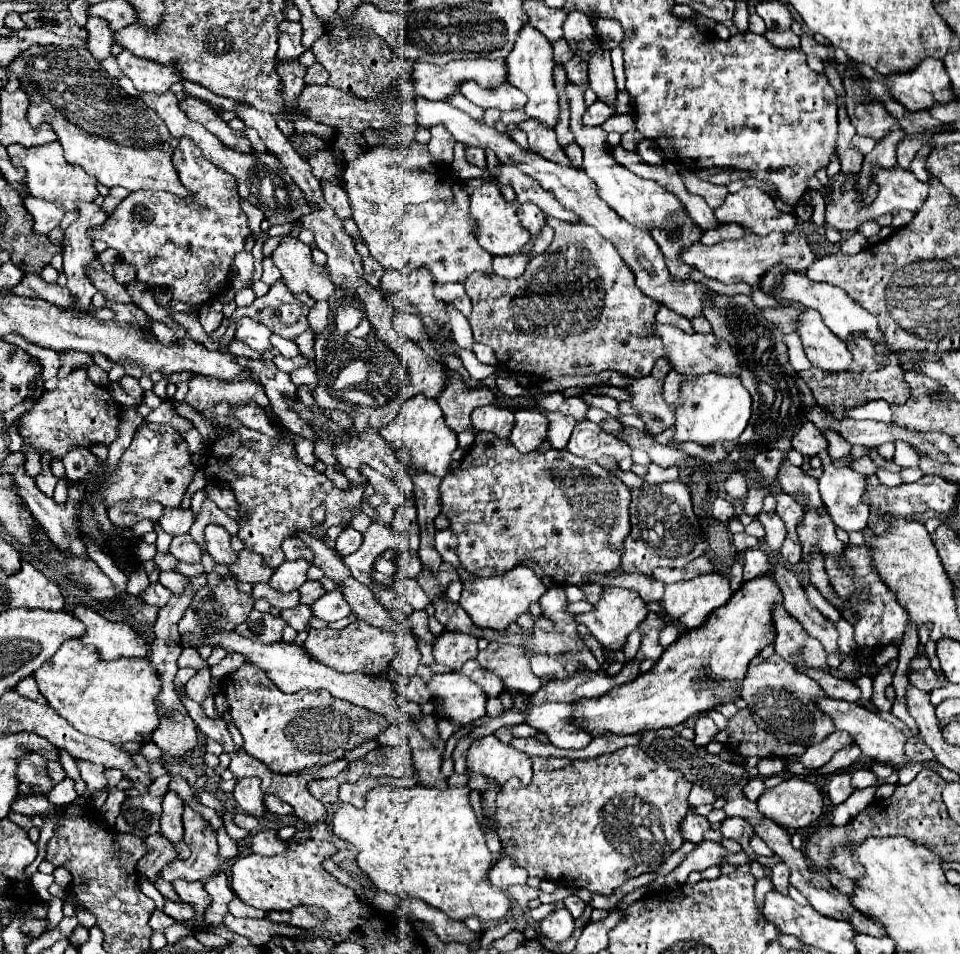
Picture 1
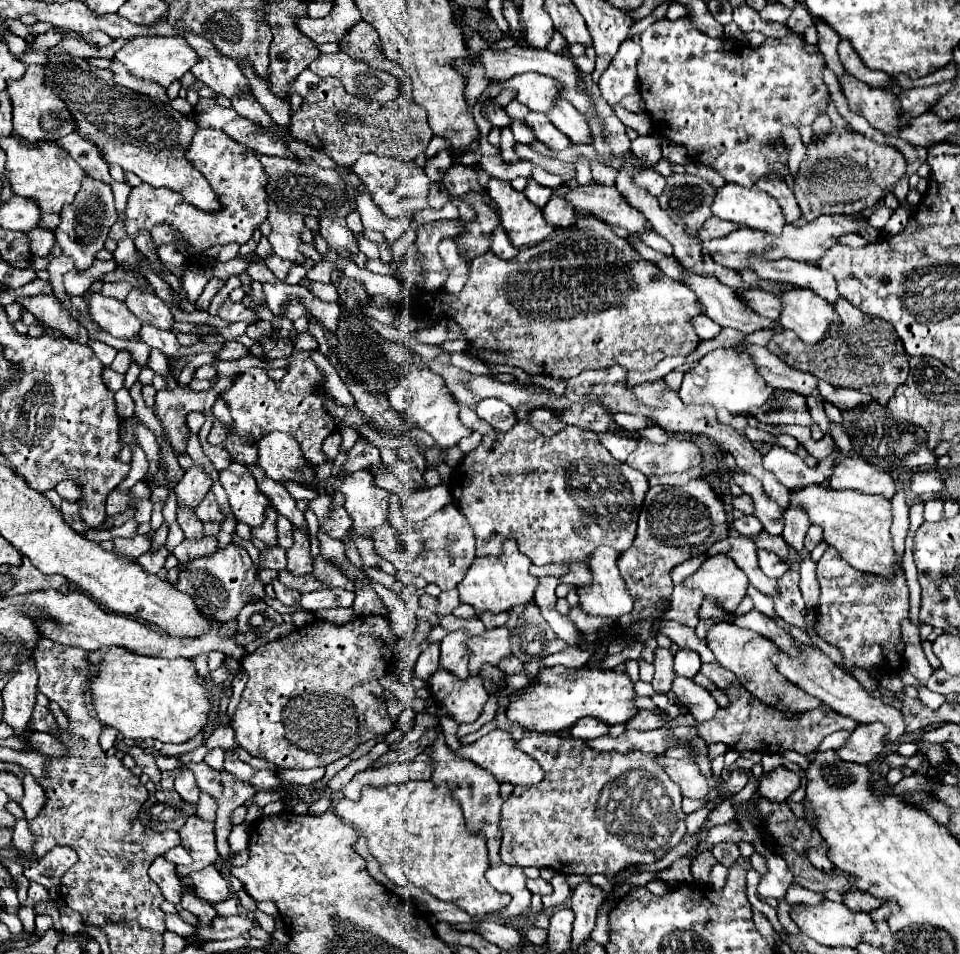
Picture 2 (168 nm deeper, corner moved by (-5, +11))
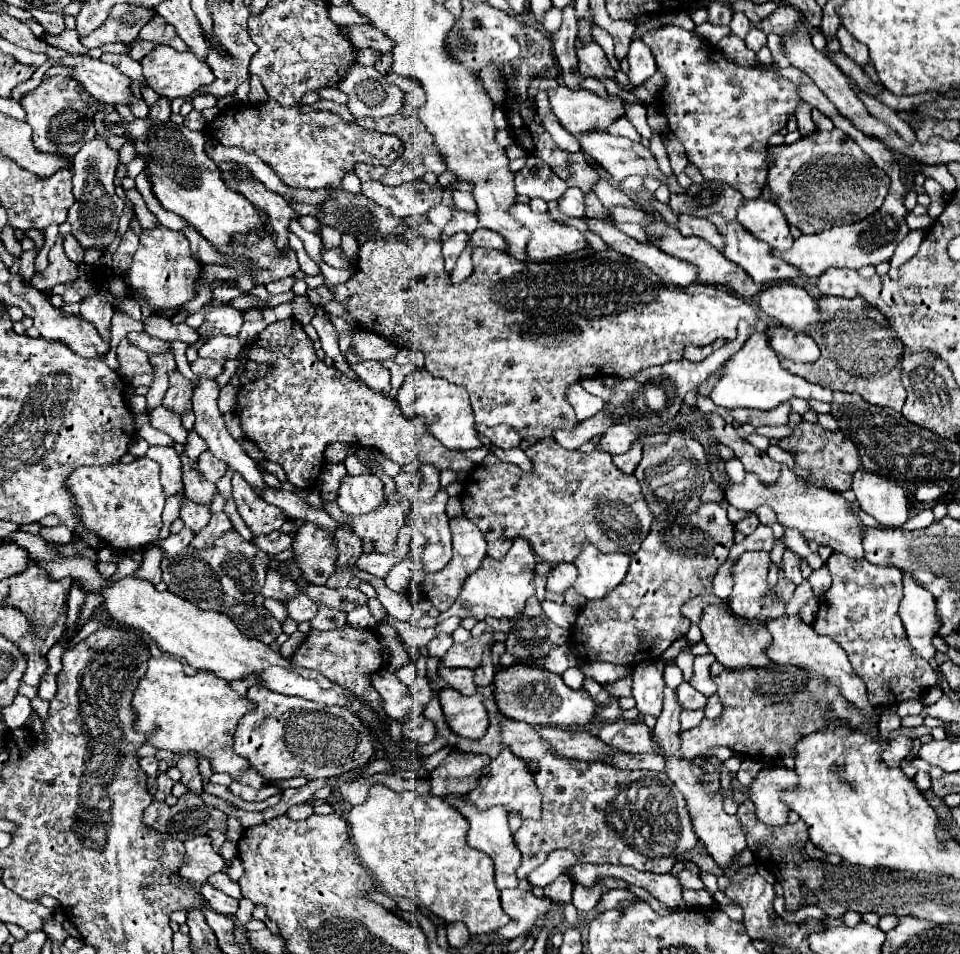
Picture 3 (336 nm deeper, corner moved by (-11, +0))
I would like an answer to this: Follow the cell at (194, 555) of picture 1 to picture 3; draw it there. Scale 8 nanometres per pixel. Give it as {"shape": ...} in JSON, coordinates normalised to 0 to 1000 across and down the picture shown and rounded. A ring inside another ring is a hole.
{"shape":[[[194,524],[188,532],[188,543],[202,558],[206,558],[208,553],[213,553],[213,549],[217,549],[217,541],[219,541],[219,530],[217,528],[204,528],[200,524]]]}

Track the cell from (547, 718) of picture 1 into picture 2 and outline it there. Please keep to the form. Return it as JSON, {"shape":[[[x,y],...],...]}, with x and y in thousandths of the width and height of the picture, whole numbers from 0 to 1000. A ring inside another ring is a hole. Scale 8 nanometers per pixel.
{"shape":[[[602,754],[602,756],[594,762],[594,768],[596,768],[596,773],[600,773],[600,775],[613,777],[613,775],[621,775],[621,773],[631,770],[633,764],[635,764],[635,762],[627,760],[627,756],[619,756],[619,754]]]}

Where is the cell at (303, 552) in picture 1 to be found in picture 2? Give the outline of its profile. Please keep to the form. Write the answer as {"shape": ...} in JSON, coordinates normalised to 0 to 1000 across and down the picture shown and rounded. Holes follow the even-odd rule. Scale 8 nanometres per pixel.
{"shape":[[[290,542],[290,571],[296,575],[302,575],[302,571],[306,569],[306,561],[304,561],[304,550],[298,542]]]}

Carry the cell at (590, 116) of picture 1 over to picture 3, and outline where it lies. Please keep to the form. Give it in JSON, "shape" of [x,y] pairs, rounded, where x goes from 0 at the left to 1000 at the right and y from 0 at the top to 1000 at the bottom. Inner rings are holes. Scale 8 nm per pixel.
{"shape":[[[663,40],[663,42],[656,46],[654,67],[656,67],[654,82],[656,82],[660,88],[671,88],[671,86],[683,75],[681,57],[679,57],[677,48],[673,48],[667,40]]]}

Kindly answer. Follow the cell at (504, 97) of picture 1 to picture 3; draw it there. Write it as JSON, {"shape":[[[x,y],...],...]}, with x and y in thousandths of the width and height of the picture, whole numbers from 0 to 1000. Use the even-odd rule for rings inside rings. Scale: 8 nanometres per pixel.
{"shape":[[[583,90],[571,94],[571,103],[583,130],[596,140],[629,136],[644,124],[652,122],[650,107],[644,101],[625,103],[613,94],[594,94]]]}

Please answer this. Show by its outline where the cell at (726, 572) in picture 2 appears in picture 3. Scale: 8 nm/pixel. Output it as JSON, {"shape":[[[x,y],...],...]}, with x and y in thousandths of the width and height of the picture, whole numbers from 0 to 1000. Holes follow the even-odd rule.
{"shape":[[[775,579],[765,593],[765,616],[758,627],[765,644],[773,648],[802,650],[817,644],[815,633],[794,635],[794,627],[806,616],[800,614],[800,595],[804,585],[800,579]]]}

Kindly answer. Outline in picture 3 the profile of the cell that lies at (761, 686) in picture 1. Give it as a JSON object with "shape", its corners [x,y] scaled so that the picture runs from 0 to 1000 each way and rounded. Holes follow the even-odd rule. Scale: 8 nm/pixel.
{"shape":[[[758,631],[735,635],[729,650],[729,660],[733,667],[733,673],[738,675],[740,683],[746,688],[746,692],[754,698],[798,698],[802,692],[796,688],[796,679],[802,675],[804,667],[798,658],[798,654],[790,648],[783,648],[779,652],[773,652],[771,646],[760,642]]]}

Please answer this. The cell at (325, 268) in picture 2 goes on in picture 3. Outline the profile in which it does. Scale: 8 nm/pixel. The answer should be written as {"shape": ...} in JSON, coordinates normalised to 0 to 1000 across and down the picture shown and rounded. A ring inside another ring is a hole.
{"shape":[[[336,238],[334,240],[334,252],[338,260],[350,260],[355,255],[355,244],[348,238]]]}

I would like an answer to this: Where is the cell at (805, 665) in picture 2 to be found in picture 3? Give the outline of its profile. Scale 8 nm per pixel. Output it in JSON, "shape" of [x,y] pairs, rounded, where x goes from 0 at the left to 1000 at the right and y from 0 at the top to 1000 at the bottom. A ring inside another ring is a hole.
{"shape":[[[815,646],[815,648],[800,650],[800,660],[802,660],[806,671],[798,679],[798,688],[804,694],[808,694],[808,696],[825,696],[825,698],[831,698],[831,700],[838,700],[838,702],[846,702],[846,704],[858,706],[863,713],[867,713],[871,719],[875,719],[875,725],[879,727],[881,734],[885,734],[902,751],[908,748],[908,740],[904,736],[904,727],[902,727],[900,715],[890,709],[888,698],[883,694],[883,688],[879,686],[879,681],[869,671],[865,671],[863,667],[850,665],[848,658],[838,654],[831,646]]]}

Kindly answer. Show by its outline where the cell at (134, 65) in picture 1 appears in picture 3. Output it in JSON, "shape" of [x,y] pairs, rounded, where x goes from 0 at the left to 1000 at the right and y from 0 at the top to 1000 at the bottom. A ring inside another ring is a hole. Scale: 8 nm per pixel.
{"shape":[[[163,48],[154,59],[146,63],[150,71],[150,82],[154,84],[156,92],[165,96],[167,101],[179,103],[198,103],[202,96],[206,96],[210,90],[221,88],[223,80],[217,67],[208,61],[204,61],[200,55],[183,55],[181,50],[175,48]]]}

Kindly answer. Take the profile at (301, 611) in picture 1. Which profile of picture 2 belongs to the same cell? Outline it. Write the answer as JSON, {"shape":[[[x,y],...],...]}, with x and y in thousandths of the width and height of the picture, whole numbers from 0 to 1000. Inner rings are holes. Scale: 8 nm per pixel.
{"shape":[[[288,607],[283,609],[283,615],[285,615],[285,619],[288,619],[288,628],[292,630],[292,632],[296,632],[296,634],[300,634],[300,636],[306,636],[308,632],[310,632],[310,628],[313,628],[313,622],[310,619],[306,619],[306,617],[298,617],[294,611],[290,611]]]}

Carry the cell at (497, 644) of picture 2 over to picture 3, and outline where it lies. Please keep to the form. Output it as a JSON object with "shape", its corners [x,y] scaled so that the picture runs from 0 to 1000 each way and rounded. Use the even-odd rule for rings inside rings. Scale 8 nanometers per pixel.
{"shape":[[[506,660],[498,669],[488,669],[483,675],[471,675],[471,679],[458,692],[467,700],[496,700],[500,698],[504,677],[513,671],[513,662]]]}

